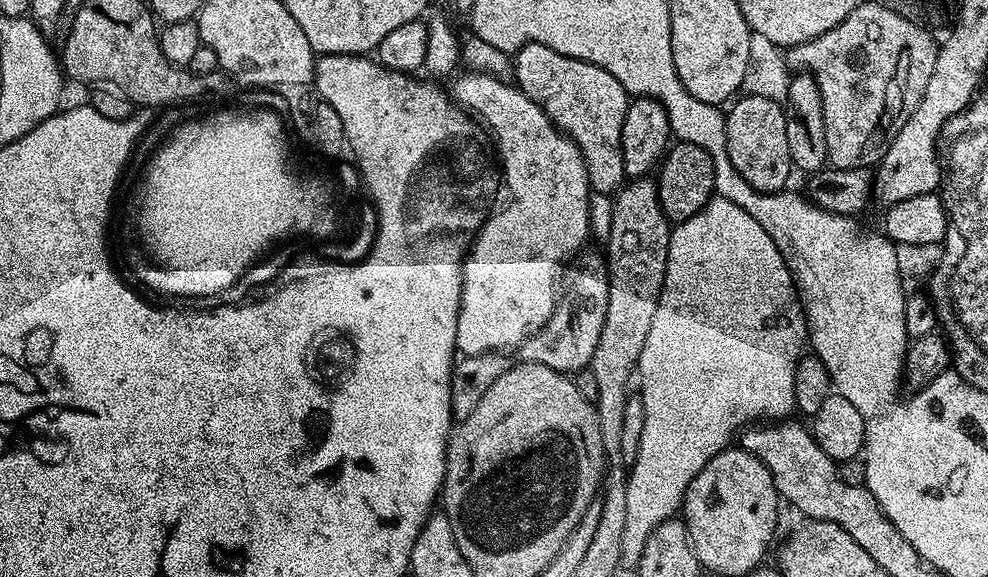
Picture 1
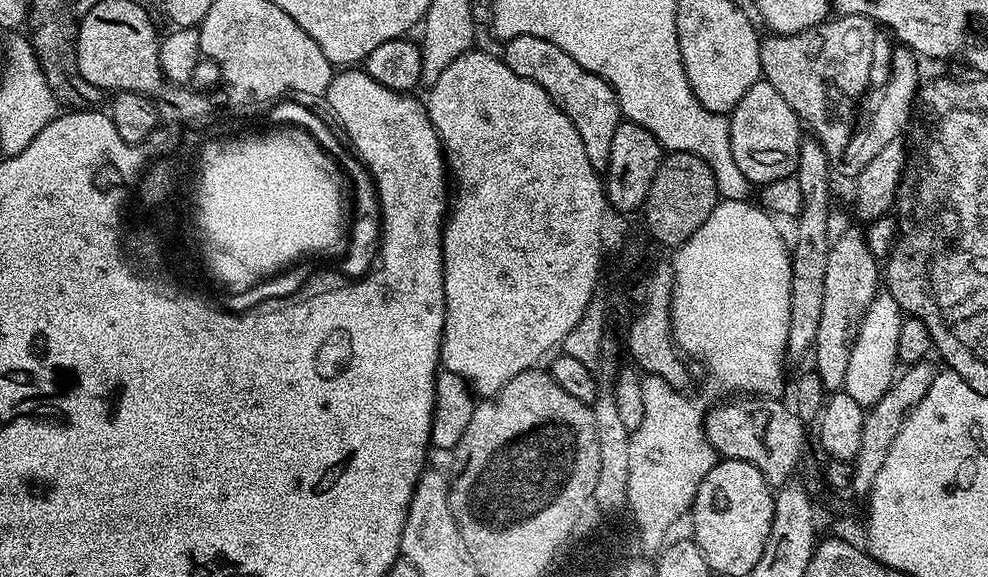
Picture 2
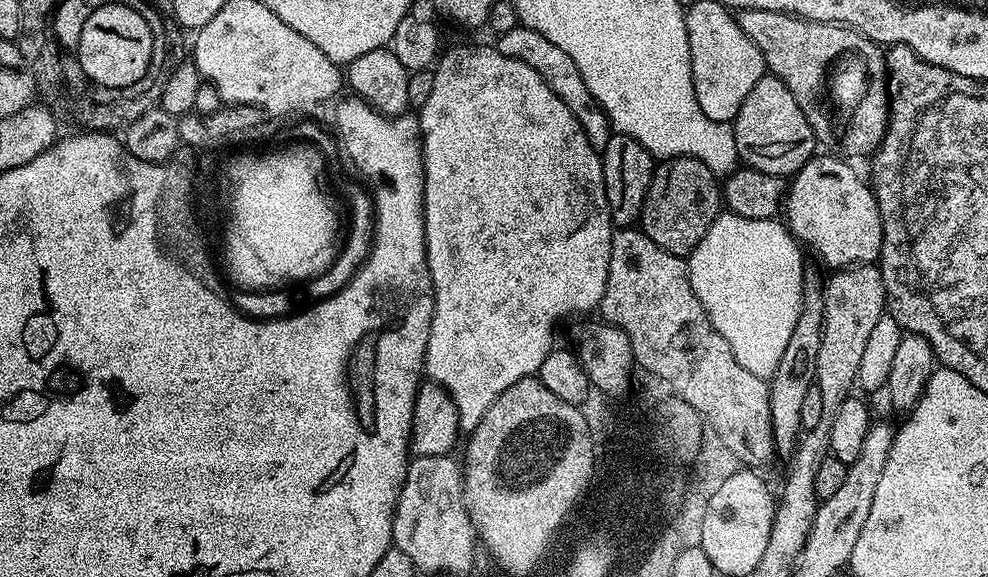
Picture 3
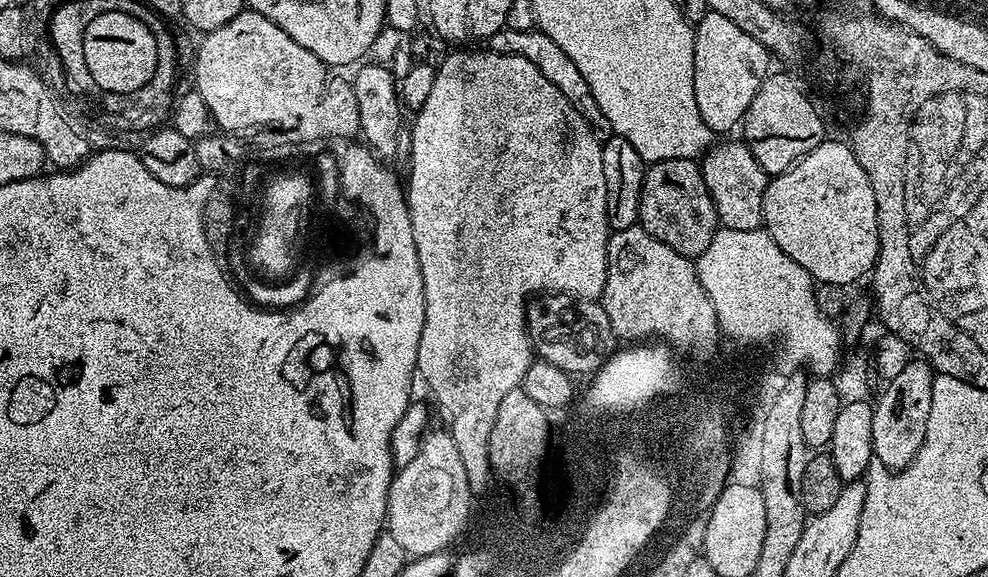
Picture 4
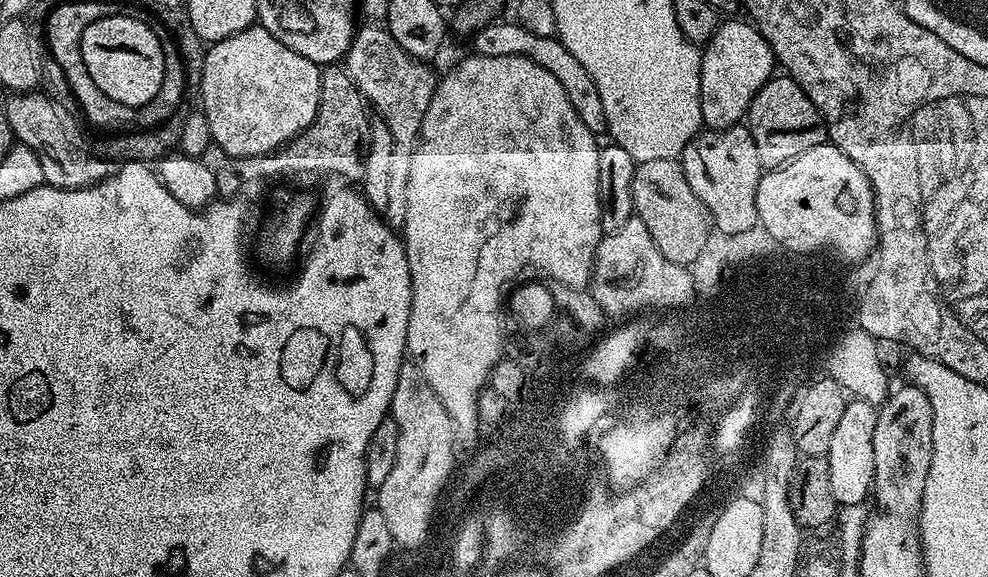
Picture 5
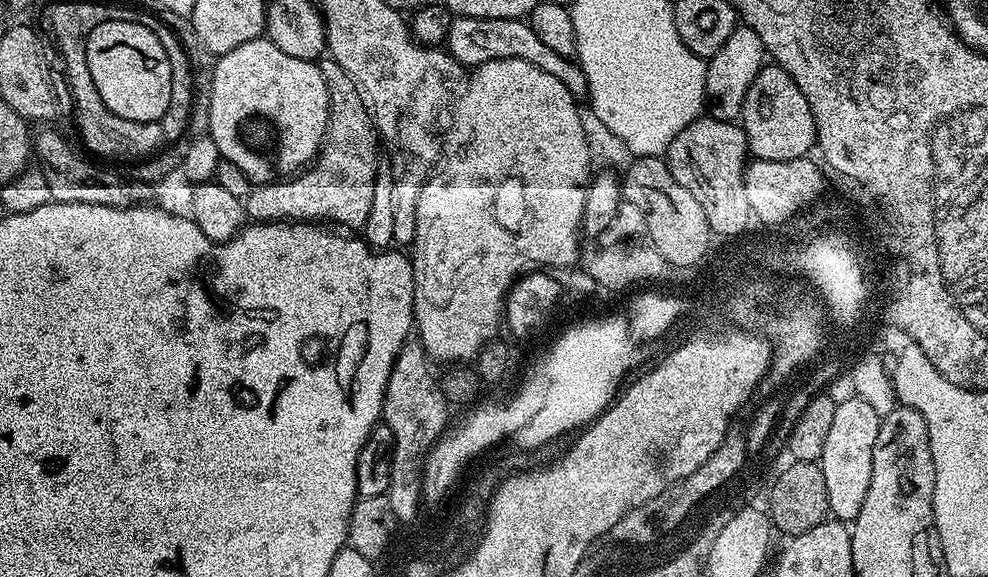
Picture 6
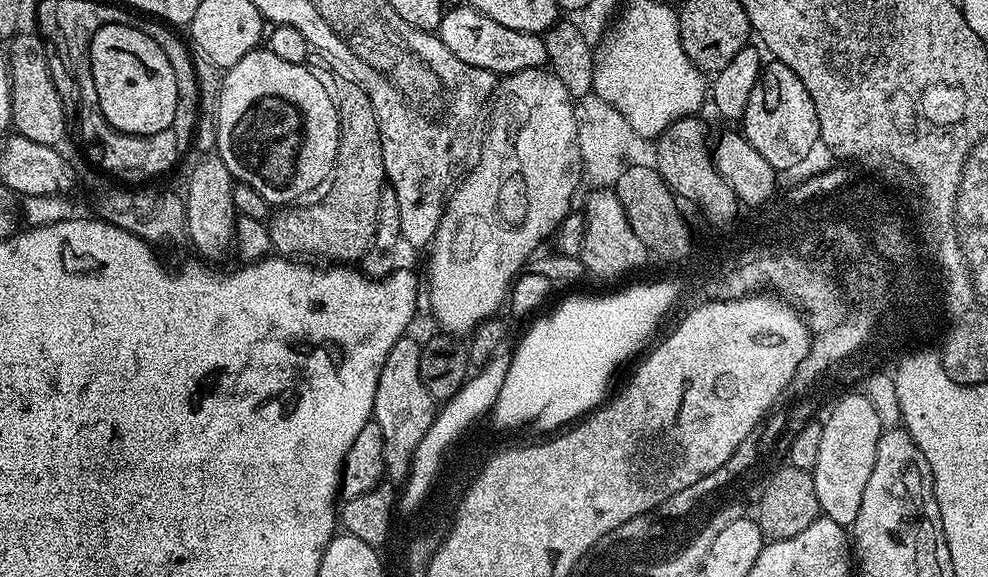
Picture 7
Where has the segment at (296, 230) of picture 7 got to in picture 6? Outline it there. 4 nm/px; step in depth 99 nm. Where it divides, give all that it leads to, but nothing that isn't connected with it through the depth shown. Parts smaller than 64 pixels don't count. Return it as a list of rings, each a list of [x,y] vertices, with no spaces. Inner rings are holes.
[[[331,58],[321,59],[319,65],[328,91],[328,125],[320,150],[311,167],[295,178],[253,187],[244,200],[249,221],[327,222],[344,230],[360,230],[370,215],[376,171],[382,163],[382,144],[376,126],[354,78]]]

